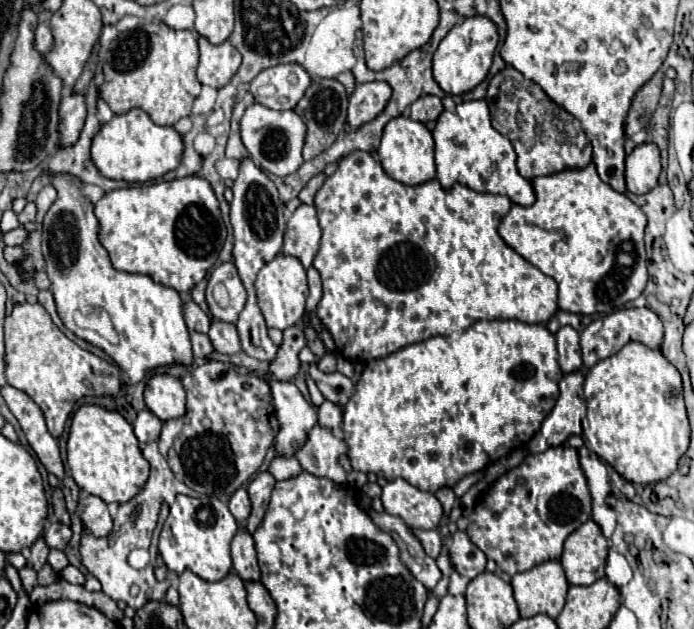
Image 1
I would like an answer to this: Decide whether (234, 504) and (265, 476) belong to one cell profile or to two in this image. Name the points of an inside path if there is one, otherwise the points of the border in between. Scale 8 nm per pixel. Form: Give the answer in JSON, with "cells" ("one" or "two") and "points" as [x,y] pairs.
{"cells":"two","points":[[243,525],[247,522],[248,516],[251,514],[252,511],[251,500],[246,486]]}

